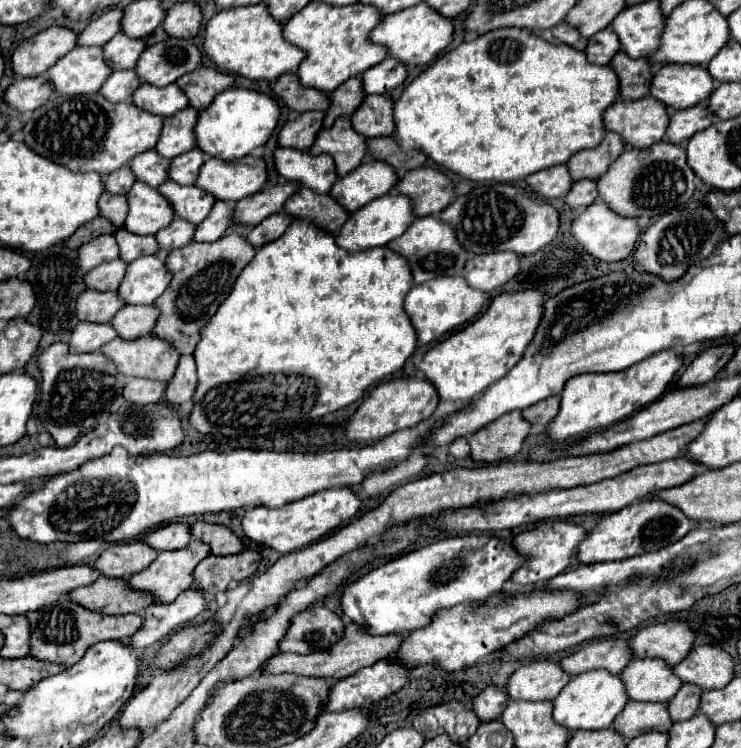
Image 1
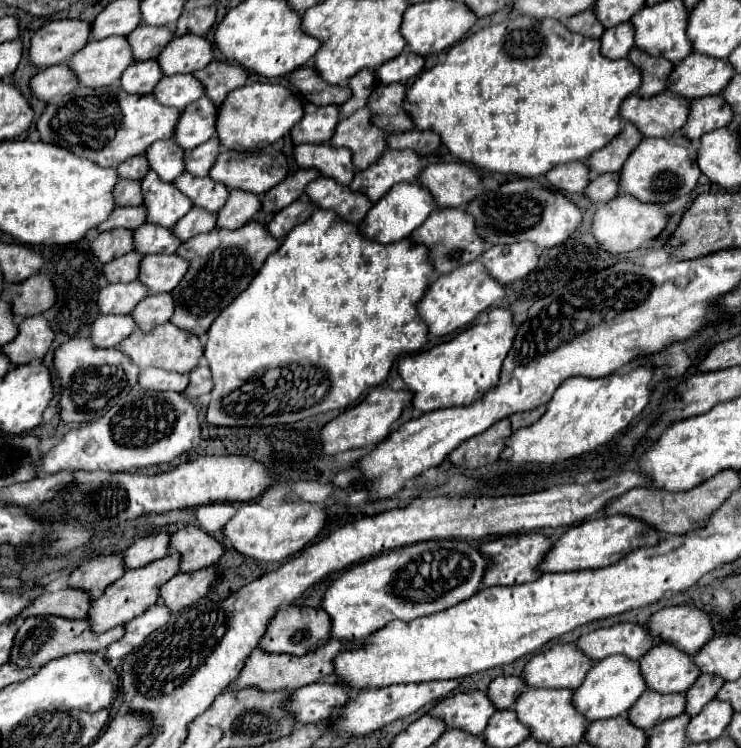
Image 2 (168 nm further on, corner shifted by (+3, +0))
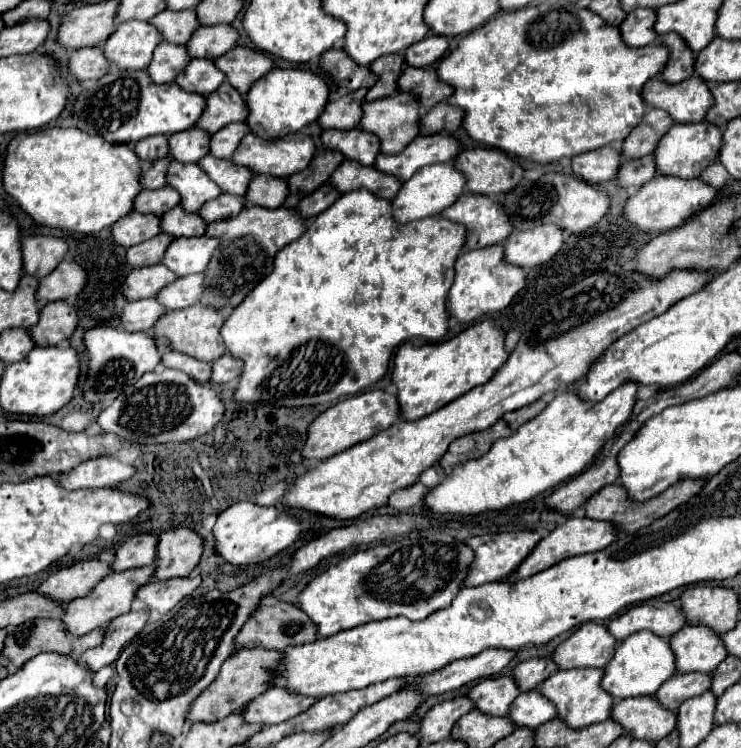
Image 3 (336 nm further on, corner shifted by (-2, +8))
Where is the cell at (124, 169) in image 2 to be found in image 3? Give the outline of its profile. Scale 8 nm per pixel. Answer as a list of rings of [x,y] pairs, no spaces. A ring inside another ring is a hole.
[[[155,135],[155,137],[147,137],[143,141],[139,141],[135,145],[135,153],[141,161],[157,161],[169,155],[169,147],[167,147],[167,135]]]

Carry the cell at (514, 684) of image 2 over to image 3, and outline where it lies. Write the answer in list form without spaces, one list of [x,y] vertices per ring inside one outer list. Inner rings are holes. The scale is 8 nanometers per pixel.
[[[549,657],[529,659],[529,661],[519,663],[513,669],[513,679],[515,679],[515,683],[517,683],[517,687],[521,691],[531,691],[537,685],[541,685],[555,671],[557,671],[557,667],[555,667],[555,663]]]

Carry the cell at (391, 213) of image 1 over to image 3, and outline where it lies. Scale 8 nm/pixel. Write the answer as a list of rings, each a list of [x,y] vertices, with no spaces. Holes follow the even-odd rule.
[[[437,163],[431,167],[423,167],[409,181],[401,185],[397,197],[391,201],[391,217],[403,225],[431,215],[439,215],[445,207],[457,201],[457,197],[463,191],[463,185],[465,185],[465,177],[457,169],[453,169],[451,163]]]

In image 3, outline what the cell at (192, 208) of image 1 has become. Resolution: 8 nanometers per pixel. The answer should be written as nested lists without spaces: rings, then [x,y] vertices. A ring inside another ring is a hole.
[[[211,155],[203,157],[197,165],[219,185],[223,193],[231,195],[245,195],[247,185],[253,177],[253,173],[247,167],[231,165],[229,159],[215,159]]]

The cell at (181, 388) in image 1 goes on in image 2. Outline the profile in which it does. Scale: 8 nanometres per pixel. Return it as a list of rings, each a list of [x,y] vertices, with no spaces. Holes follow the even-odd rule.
[[[202,361],[202,363],[190,373],[190,385],[188,385],[188,389],[186,389],[186,397],[196,399],[196,397],[200,397],[200,395],[210,393],[212,387],[214,387],[212,371],[210,371],[210,367]]]

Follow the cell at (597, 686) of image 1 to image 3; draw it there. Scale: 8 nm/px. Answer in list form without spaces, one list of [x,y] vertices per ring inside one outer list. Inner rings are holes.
[[[639,631],[617,645],[613,659],[603,669],[601,687],[615,699],[653,695],[661,687],[661,683],[667,681],[673,673],[675,673],[675,657],[669,649],[669,641],[649,631]]]

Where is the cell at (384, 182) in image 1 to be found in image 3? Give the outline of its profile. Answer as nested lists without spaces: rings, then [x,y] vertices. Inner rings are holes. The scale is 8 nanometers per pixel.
[[[443,133],[437,135],[421,135],[415,137],[401,153],[397,155],[379,155],[375,159],[375,169],[381,173],[393,175],[399,181],[411,179],[411,175],[425,167],[435,163],[451,163],[459,153],[459,143]]]

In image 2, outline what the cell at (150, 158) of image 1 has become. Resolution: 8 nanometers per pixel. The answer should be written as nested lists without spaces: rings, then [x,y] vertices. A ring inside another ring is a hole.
[[[174,139],[156,141],[148,151],[150,169],[154,169],[164,181],[174,181],[184,171],[184,149]]]

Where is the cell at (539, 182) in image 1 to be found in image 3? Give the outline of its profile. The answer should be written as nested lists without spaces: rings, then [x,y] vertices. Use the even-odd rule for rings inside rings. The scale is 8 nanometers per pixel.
[[[613,147],[595,149],[595,153],[581,153],[571,159],[573,173],[587,183],[601,183],[613,179],[621,163],[621,153]]]

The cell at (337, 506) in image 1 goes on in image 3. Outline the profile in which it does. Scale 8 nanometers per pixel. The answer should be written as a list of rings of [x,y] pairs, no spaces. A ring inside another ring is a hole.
[[[251,501],[235,503],[229,509],[219,513],[219,519],[213,527],[215,551],[233,565],[261,563],[279,551],[291,547],[301,535],[301,521],[279,507],[261,507]]]

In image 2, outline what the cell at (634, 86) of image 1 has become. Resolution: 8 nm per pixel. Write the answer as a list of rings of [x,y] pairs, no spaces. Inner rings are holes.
[[[634,47],[628,55],[628,59],[642,69],[642,85],[640,85],[640,97],[654,97],[662,91],[666,91],[668,87],[668,79],[670,79],[670,73],[674,69],[674,63],[664,59],[664,57],[654,57],[654,55],[648,55],[644,53],[642,49]]]

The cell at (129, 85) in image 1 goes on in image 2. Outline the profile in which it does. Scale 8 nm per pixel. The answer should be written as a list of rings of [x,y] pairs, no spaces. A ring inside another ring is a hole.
[[[148,59],[148,61],[136,61],[134,65],[130,65],[126,69],[126,73],[120,79],[120,85],[128,91],[128,93],[136,93],[136,95],[148,95],[152,93],[152,89],[158,85],[158,81],[164,77],[160,65],[156,59]]]

